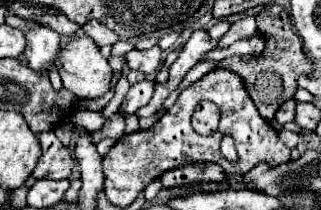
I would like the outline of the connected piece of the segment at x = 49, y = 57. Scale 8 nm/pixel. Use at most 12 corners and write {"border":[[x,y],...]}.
{"border":[[39,25],[25,33],[25,57],[35,71],[53,67],[61,35]]}

